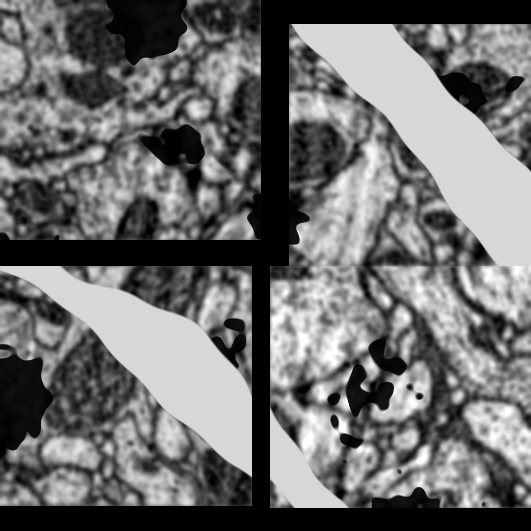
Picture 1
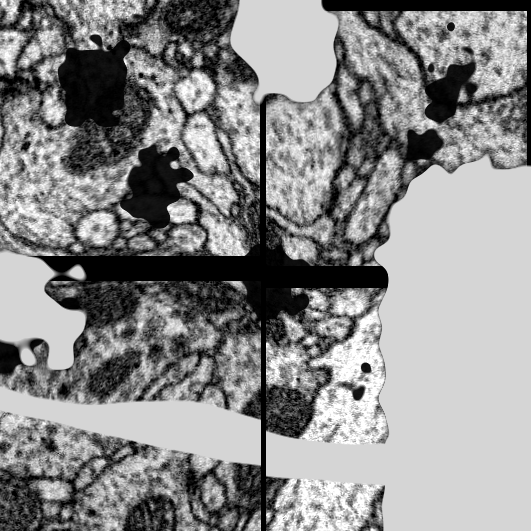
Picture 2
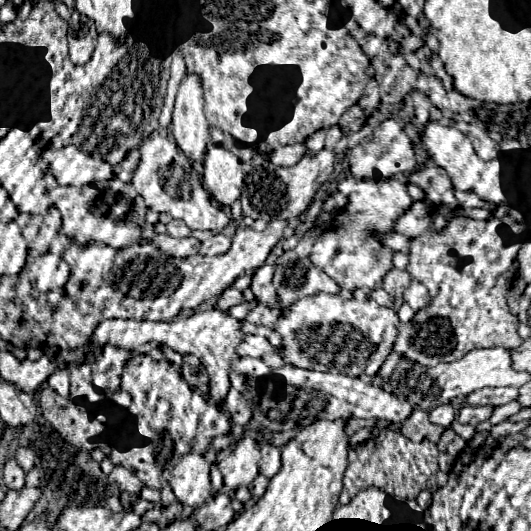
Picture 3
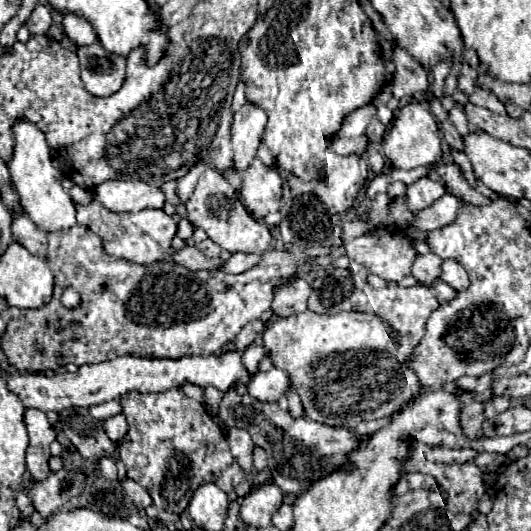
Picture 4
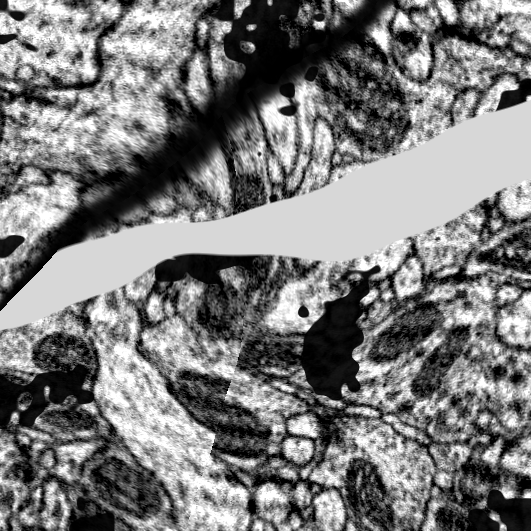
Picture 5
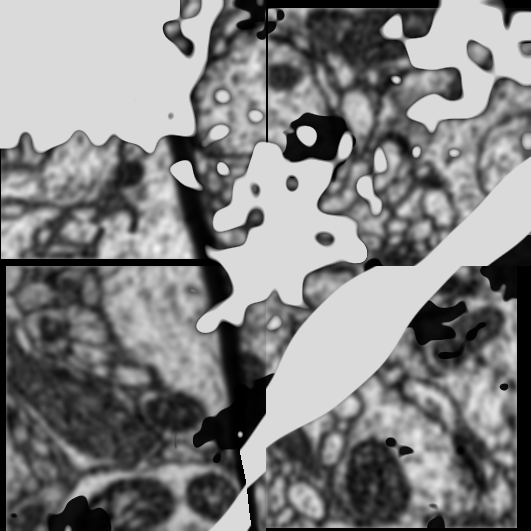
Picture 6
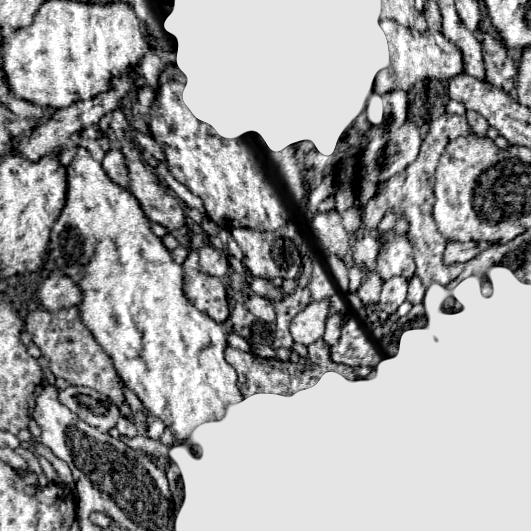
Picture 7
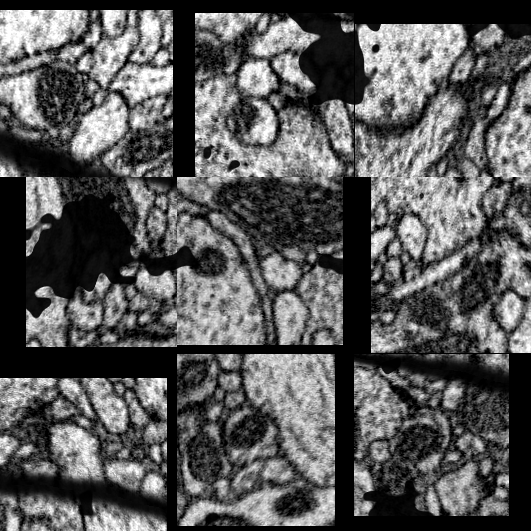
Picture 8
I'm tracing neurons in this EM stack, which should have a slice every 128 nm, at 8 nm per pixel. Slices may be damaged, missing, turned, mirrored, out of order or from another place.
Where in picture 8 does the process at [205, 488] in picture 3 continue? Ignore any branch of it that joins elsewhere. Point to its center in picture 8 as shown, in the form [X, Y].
[158, 280]

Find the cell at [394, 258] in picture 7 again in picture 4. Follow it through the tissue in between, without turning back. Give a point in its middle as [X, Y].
[143, 237]

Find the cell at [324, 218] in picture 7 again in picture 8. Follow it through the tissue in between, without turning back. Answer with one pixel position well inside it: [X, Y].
[149, 24]

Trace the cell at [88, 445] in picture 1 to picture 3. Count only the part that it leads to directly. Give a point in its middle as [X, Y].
[71, 167]

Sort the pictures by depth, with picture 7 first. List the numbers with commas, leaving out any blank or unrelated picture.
7, 6, 8, 2, 5, 1, 4, 3

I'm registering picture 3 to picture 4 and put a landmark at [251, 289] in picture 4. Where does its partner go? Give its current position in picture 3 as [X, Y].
[215, 267]

